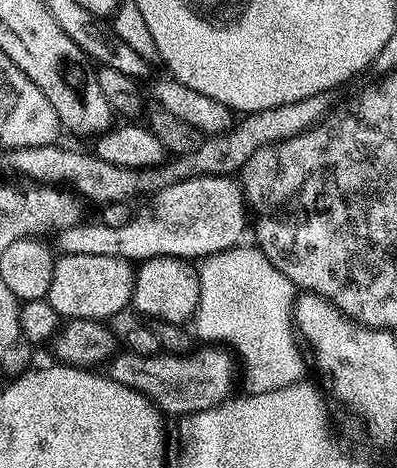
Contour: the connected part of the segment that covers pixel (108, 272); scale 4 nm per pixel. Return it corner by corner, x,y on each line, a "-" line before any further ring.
61,255
54,266
54,279
50,282
46,299
65,321
99,320
104,322
109,319
107,316
116,316
124,307
132,304
135,281
133,265
117,256

